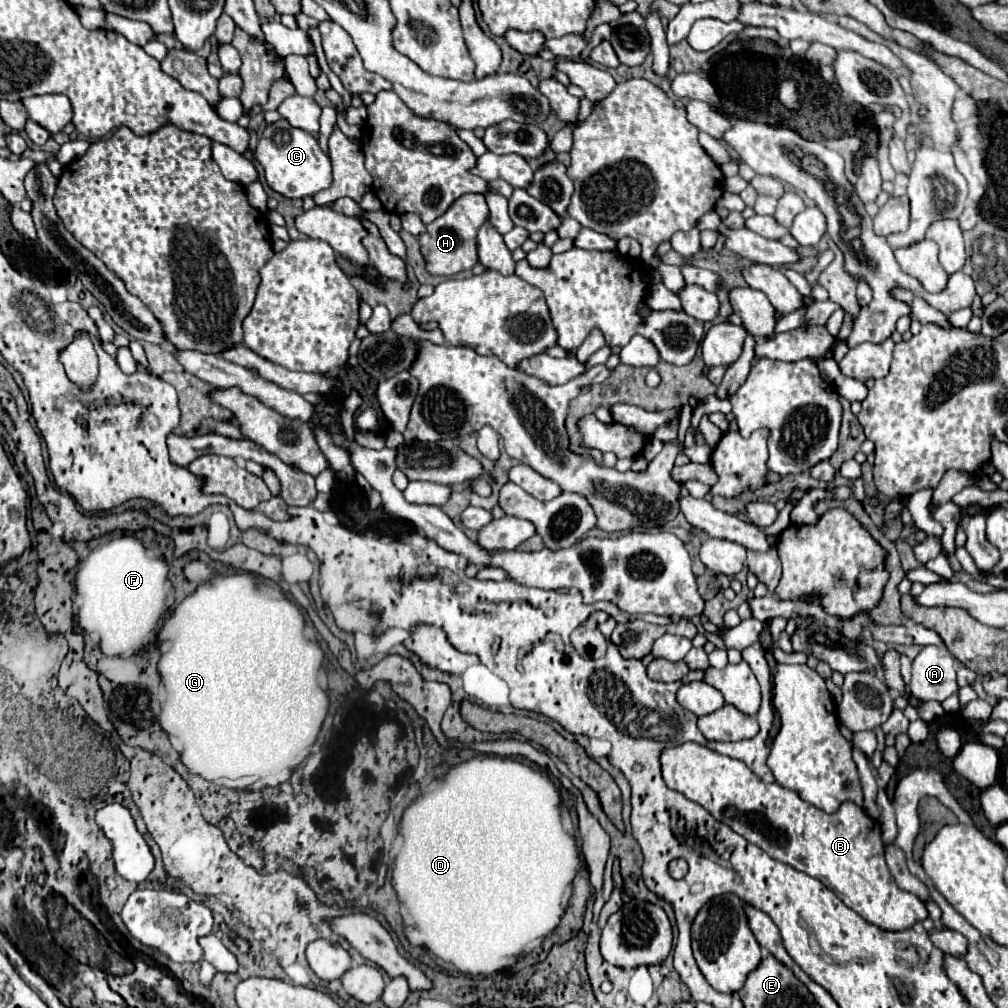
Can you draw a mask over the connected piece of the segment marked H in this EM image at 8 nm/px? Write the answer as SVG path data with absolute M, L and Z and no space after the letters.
M465 194L461 196L443 216L427 224L427 230L419 236L421 252L427 262L427 270L431 274L439 276L453 276L463 270L471 270L477 264L477 250L475 250L475 238L483 222L487 220L487 204L485 196L481 194Z

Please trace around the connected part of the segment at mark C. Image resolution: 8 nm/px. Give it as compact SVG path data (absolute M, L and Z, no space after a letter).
M283 118L265 128L253 156L263 166L267 184L275 192L283 194L285 198L313 196L319 190L325 190L325 188L331 186L331 160L319 148L317 138L311 136L309 132L305 132L305 130L289 126L289 122L283 120Z

